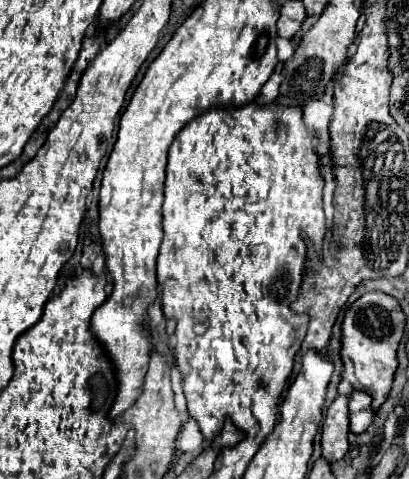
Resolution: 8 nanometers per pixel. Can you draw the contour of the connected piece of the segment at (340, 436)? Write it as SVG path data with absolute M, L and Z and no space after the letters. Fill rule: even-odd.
M338 395L328 407L322 423L322 457L328 463L342 459L348 451L348 395Z

